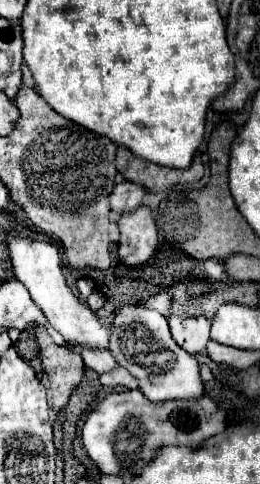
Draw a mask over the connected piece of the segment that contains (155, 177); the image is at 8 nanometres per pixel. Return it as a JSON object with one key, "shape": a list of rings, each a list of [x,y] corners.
{"shape":[[[125,146],[117,148],[115,166],[127,180],[141,184],[153,192],[161,192],[167,186],[179,184],[179,182],[195,182],[195,180],[201,180],[203,176],[203,164],[199,156],[193,158],[189,168],[181,170],[181,168],[167,168],[167,166],[147,162],[139,156],[133,156],[133,152]]]}

